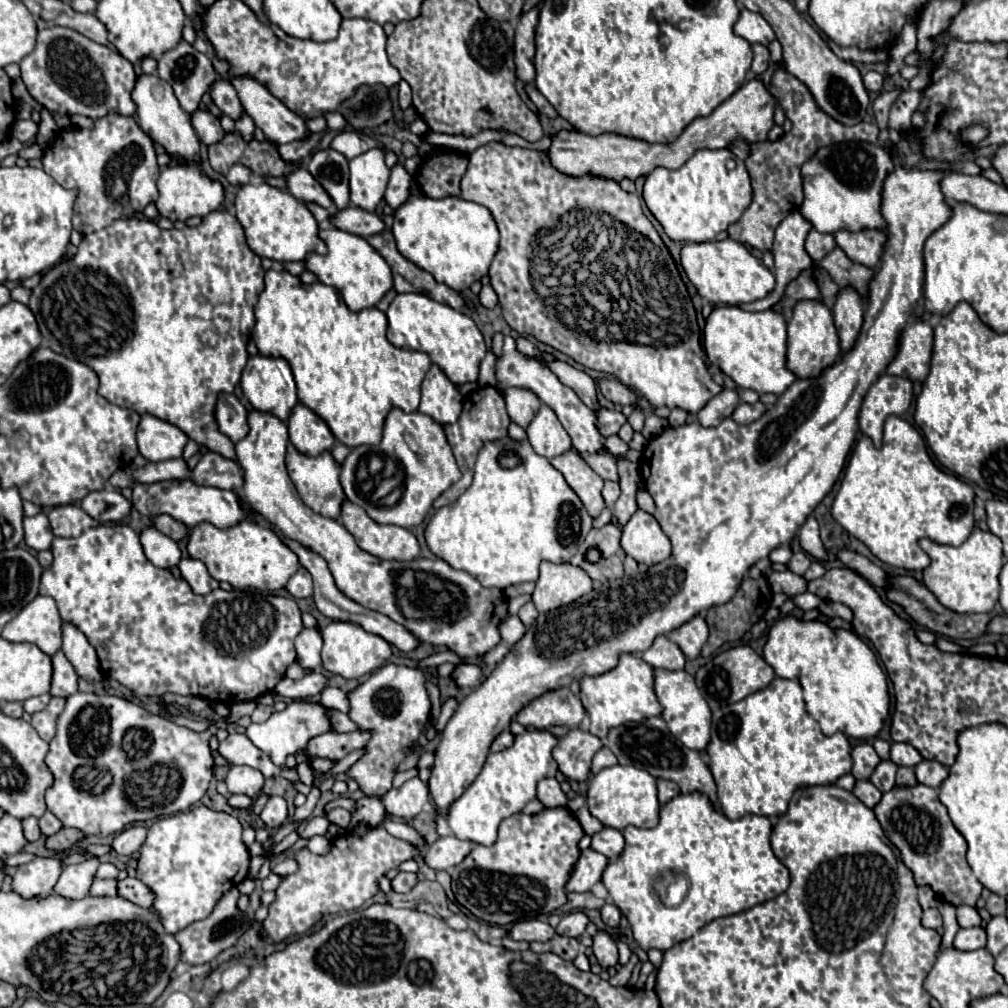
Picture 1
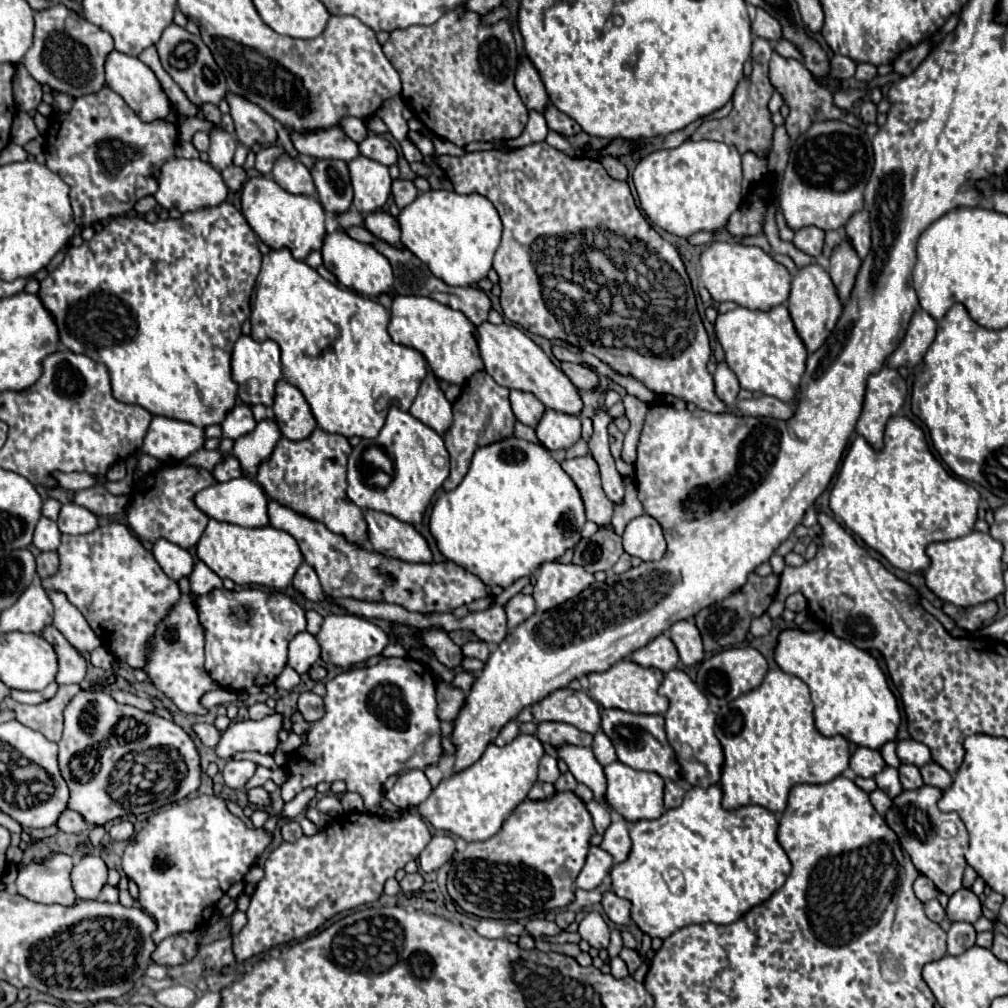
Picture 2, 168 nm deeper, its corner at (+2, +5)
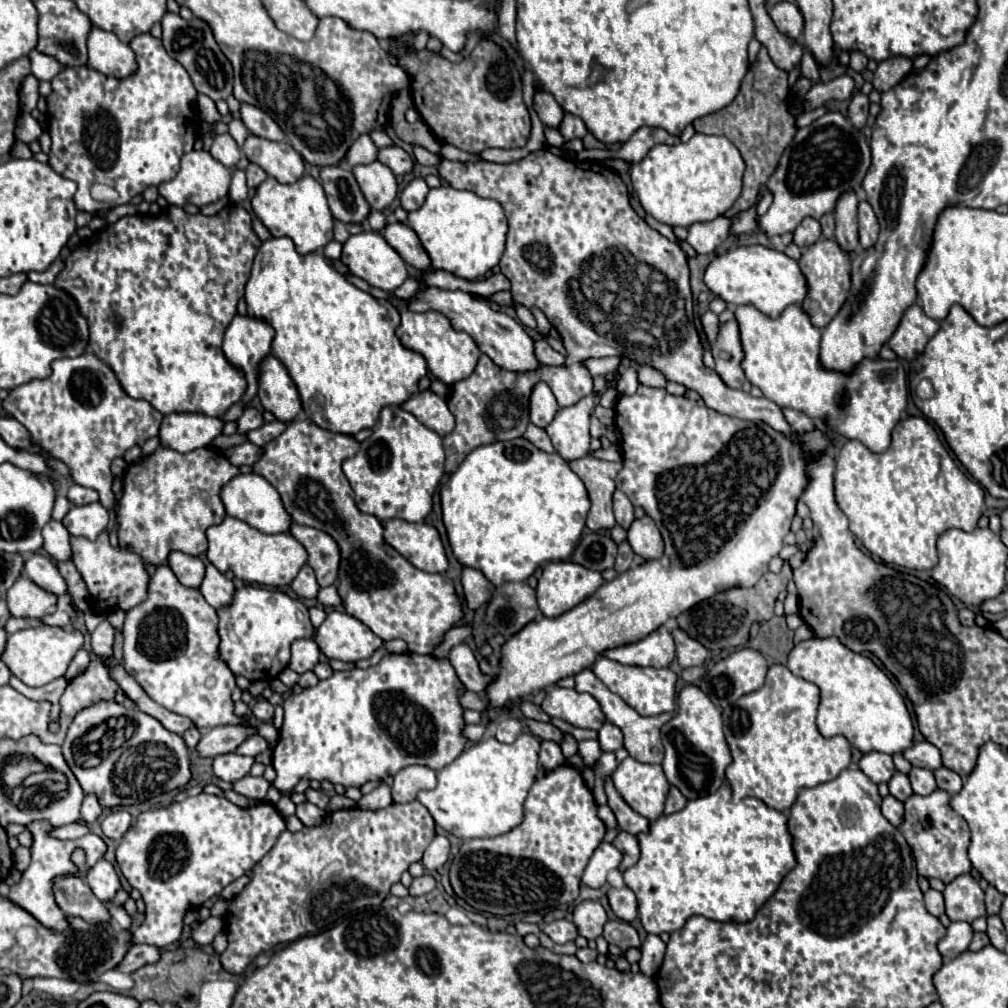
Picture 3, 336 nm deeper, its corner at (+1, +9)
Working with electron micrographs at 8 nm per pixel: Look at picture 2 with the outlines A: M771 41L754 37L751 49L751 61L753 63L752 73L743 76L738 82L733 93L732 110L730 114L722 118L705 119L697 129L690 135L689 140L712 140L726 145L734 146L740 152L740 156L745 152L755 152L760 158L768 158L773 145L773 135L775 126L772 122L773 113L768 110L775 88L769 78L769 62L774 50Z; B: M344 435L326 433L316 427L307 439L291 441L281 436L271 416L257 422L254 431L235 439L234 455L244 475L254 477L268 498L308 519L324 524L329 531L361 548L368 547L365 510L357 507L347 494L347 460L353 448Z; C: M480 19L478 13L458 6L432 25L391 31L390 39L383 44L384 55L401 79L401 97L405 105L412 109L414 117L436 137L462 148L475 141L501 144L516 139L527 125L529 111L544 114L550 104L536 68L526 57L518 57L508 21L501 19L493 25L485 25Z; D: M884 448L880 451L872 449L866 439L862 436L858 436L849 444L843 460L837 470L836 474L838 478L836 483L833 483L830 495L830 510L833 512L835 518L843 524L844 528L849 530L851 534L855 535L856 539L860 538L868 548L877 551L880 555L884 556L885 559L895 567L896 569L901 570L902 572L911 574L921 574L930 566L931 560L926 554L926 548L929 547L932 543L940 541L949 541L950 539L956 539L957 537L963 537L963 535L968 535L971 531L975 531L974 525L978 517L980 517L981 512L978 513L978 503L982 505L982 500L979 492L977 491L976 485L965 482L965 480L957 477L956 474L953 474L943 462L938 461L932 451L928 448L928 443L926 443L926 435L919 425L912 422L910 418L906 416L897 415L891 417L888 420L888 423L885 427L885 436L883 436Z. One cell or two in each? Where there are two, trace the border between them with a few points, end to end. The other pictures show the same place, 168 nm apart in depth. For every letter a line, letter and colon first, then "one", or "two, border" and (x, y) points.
A: one
B: two, border (281, 436), (269, 455), (257, 467), (254, 477)
C: two, border (520, 58), (517, 62), (514, 85), (523, 104), (529, 110)
D: one

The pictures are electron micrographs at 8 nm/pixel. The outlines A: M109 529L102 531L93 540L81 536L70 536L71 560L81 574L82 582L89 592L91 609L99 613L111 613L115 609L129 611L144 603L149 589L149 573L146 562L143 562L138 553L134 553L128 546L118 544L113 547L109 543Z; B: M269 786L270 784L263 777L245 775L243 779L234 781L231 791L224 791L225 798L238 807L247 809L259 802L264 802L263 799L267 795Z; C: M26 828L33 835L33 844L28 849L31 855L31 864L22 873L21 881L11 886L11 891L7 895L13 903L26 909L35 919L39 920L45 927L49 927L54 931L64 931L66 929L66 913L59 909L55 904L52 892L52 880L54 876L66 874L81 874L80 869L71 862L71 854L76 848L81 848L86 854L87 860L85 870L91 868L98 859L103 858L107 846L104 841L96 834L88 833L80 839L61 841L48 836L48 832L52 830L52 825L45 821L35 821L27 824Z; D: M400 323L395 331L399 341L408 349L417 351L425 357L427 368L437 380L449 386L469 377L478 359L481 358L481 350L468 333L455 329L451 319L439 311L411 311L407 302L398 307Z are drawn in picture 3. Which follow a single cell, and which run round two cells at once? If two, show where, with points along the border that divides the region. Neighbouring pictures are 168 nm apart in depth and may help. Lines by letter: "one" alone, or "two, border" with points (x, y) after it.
A: one
B: two, border (233, 788), (236, 792), (259, 801)
C: one
D: one

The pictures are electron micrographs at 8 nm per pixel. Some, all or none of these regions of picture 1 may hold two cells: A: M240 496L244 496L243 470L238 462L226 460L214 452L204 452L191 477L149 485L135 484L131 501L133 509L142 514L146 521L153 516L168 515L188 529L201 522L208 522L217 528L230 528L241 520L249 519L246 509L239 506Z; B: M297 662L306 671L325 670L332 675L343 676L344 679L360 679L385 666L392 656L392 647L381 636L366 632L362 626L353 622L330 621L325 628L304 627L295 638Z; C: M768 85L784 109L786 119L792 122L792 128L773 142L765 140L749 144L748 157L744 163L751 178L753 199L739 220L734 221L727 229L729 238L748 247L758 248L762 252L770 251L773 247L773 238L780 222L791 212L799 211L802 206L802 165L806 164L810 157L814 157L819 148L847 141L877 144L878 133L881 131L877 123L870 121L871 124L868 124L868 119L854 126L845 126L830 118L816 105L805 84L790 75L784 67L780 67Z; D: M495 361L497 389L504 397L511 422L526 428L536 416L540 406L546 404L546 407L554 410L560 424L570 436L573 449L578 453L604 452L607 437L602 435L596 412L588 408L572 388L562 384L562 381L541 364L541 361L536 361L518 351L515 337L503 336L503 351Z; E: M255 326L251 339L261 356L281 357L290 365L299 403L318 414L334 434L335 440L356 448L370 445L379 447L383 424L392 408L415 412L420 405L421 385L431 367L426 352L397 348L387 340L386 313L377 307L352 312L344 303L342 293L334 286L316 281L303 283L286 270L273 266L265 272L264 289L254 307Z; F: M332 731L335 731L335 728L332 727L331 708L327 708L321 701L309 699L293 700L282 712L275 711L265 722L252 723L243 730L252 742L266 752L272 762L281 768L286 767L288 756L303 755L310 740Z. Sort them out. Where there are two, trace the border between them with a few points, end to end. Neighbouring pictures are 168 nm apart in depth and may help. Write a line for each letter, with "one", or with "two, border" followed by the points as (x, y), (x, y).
A: two, border (191, 477), (195, 483), (200, 485), (212, 485), (231, 490), (239, 496)
B: two, border (321, 629), (320, 659), (322, 669)
C: one
D: two, border (500, 392), (506, 387), (522, 386), (531, 390), (543, 403)
E: one
F: one

